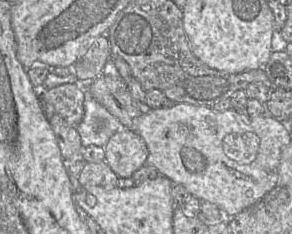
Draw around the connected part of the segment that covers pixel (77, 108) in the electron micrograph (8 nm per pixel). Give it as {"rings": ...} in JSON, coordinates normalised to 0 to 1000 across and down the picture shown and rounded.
{"rings":[[[212,359],[140,376],[134,419],[158,504],[199,487],[229,530],[264,543],[288,496],[288,397],[277,359]]]}

